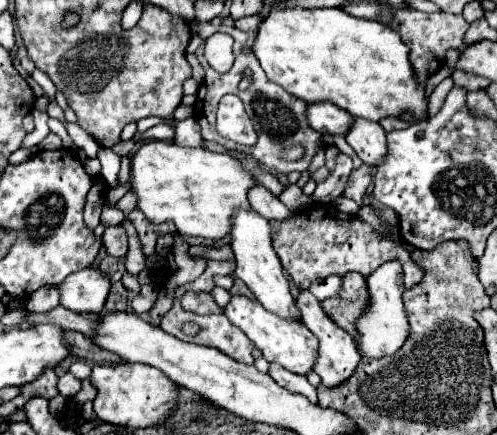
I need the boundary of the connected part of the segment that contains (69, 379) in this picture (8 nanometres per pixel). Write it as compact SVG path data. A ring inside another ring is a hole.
M69 372L58 379L59 393L66 399L74 397L81 389L82 382Z

